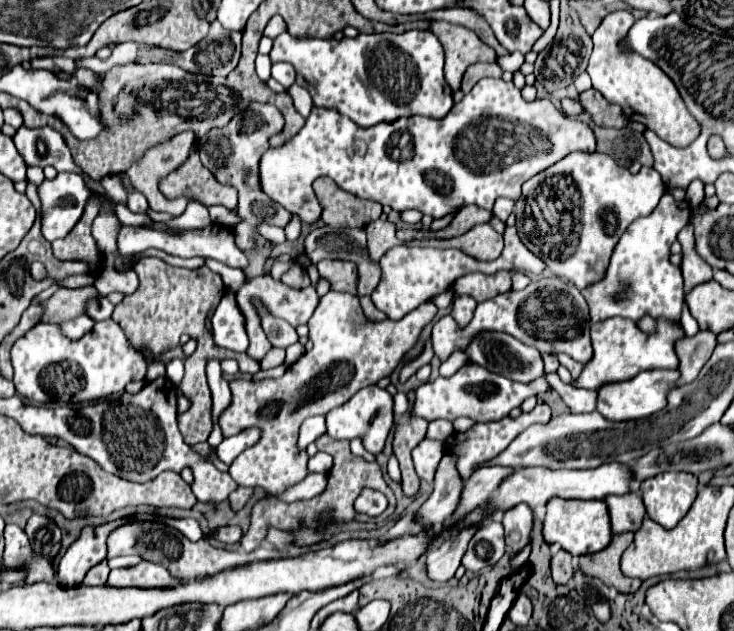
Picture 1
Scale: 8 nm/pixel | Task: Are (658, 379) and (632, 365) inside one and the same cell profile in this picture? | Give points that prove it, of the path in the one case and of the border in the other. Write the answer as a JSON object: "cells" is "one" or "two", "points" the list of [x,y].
{"cells":"two","points":[[597,391],[597,389],[601,388],[601,385],[615,384],[617,383],[617,381],[626,381],[638,376],[640,372],[646,370],[678,369]]}

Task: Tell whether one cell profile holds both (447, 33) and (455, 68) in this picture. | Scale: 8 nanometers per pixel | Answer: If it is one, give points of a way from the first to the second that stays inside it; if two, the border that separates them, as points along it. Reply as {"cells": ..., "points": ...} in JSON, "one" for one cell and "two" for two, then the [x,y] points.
{"cells":"one","points":[[449,51]]}

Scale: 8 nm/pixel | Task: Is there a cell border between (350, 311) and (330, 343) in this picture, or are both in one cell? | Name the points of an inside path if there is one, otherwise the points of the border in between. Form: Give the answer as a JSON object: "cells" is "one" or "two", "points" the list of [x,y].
{"cells":"one","points":[[347,332]]}

